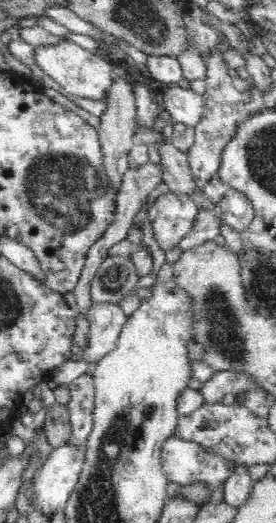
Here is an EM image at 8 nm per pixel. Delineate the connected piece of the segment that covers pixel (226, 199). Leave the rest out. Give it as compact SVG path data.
M228 189L218 202L223 219L235 231L244 232L255 217L253 202L243 192Z

